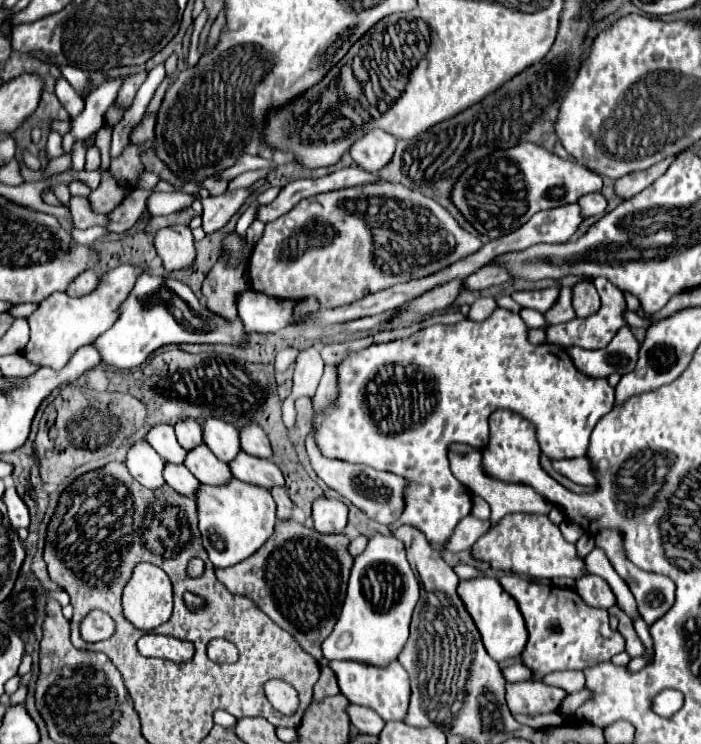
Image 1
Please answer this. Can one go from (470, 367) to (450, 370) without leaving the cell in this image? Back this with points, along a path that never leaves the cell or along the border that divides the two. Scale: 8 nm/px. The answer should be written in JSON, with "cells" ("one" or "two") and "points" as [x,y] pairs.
{"cells":"one","points":[[462,374]]}

